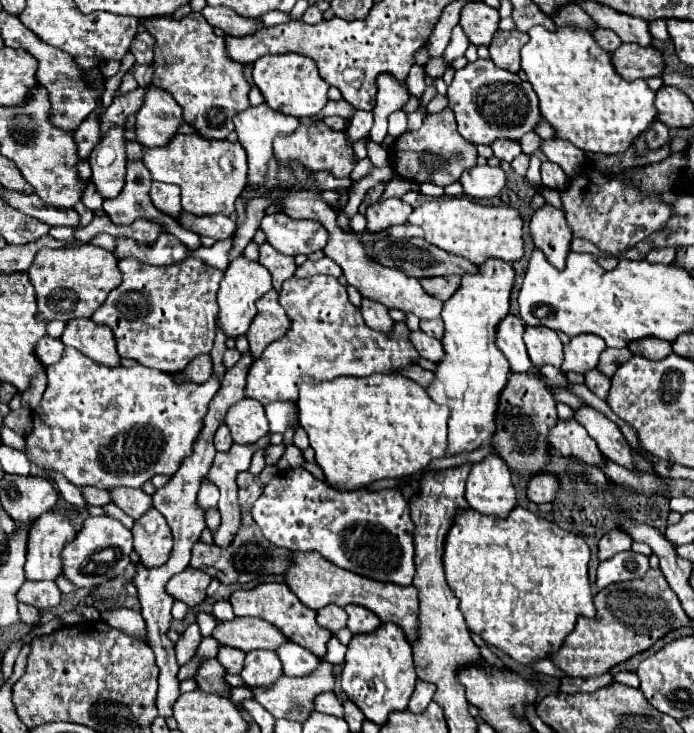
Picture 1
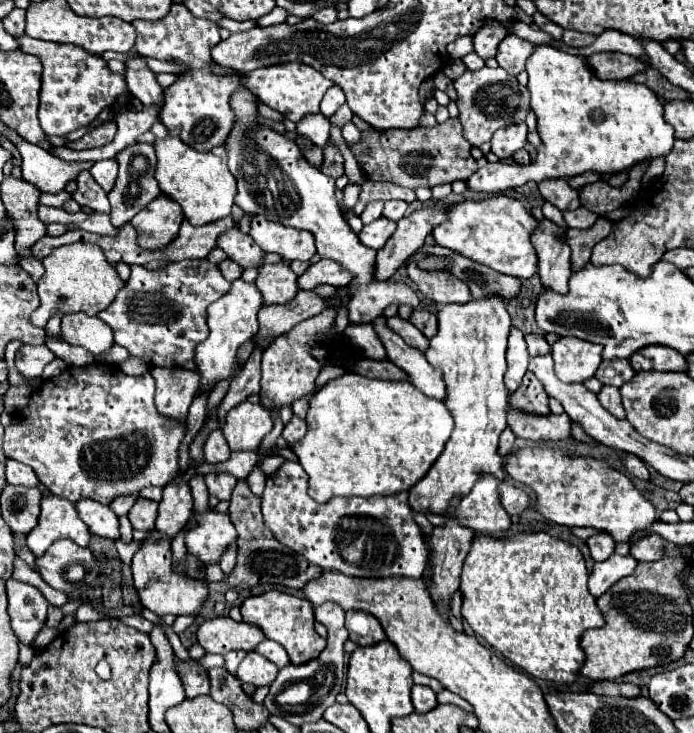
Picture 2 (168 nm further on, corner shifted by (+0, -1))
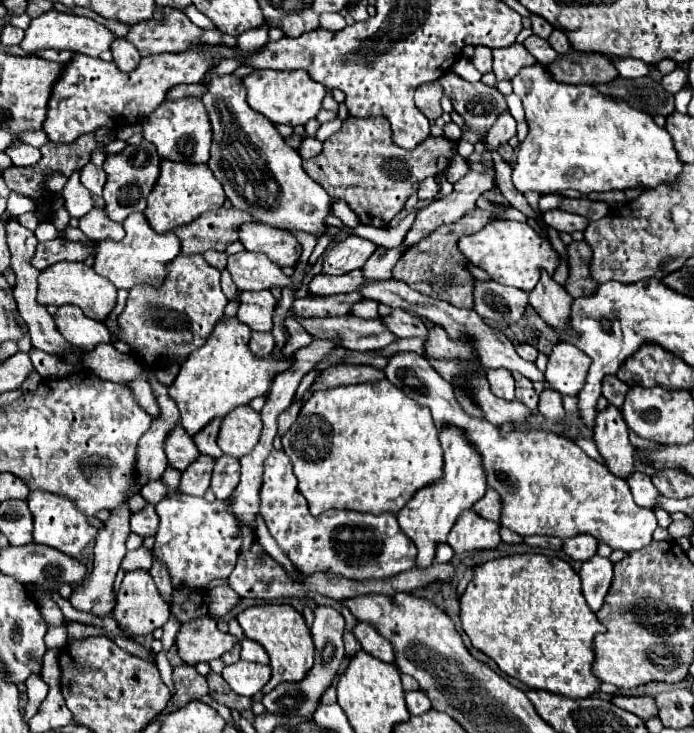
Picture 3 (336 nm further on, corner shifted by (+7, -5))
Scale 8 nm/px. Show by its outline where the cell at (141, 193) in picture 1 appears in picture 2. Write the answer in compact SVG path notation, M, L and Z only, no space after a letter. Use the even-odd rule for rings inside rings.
M133 143L133 145L125 147L123 151L119 151L115 155L115 159L119 163L119 175L117 175L115 187L109 191L109 201L111 201L111 223L115 227L121 227L121 225L129 223L133 219L133 215L137 215L145 205L149 205L153 199L157 199L157 195L161 195L161 191L153 177L155 165L157 165L153 143Z

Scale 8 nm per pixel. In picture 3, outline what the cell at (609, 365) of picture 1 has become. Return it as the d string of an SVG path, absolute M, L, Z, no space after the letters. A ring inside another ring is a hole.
M608 375L608 377L602 381L602 395L604 395L604 397L608 399L608 403L612 403L612 405L622 407L626 393L628 393L628 385L622 383L616 375Z

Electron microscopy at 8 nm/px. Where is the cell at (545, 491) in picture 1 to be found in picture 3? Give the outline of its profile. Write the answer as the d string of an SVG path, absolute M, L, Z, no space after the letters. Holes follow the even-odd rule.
M488 487L486 495L484 495L478 503L474 503L472 509L474 509L478 515L482 515L484 519L498 521L500 515L502 515L502 499L500 499L500 495L498 495L492 487Z

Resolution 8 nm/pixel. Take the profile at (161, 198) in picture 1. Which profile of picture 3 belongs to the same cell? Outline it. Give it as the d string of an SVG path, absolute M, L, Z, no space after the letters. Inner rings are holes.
M144 213L128 215L128 219L122 225L124 225L126 237L122 241L108 239L108 241L100 243L96 261L92 265L94 271L122 289L130 289L136 283L152 283L158 287L162 283L162 279L166 277L164 265L180 253L180 239L174 233L166 233L166 235L156 233L150 227L150 223L146 223Z

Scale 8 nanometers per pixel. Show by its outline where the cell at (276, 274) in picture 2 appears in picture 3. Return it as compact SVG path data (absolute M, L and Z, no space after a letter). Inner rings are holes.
M244 291L240 295L238 319L252 327L252 331L272 331L272 311L276 299L270 291Z

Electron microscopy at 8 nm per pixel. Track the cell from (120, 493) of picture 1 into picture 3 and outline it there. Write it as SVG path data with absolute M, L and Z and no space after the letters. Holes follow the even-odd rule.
M148 503L142 511L132 513L130 529L132 529L132 533L138 533L140 537L156 535L156 531L158 531L158 515L156 515L154 505Z

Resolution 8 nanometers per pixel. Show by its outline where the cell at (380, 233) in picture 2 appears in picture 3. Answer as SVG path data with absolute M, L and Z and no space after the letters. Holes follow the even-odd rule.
M348 235L344 241L340 241L326 253L322 271L328 275L344 275L348 271L360 269L366 263L366 259L376 251L376 247L378 245L370 239Z

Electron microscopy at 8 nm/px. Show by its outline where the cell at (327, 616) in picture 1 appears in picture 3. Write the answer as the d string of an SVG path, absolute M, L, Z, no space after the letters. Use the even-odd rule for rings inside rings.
M316 607L314 609L314 625L310 629L310 635L316 645L314 667L306 673L306 677L302 681L280 683L270 693L266 693L262 697L262 705L266 707L268 713L282 715L282 717L308 717L308 715L312 715L320 705L320 697L326 693L328 687L332 687L334 679L338 677L338 669L344 659L344 643L342 643L344 617L342 617L342 613L336 611L334 607Z

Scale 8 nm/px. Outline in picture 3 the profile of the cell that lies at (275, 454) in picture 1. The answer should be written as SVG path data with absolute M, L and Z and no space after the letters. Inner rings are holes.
M300 399L294 401L294 403L278 417L278 435L280 435L280 437L294 425L294 421L296 421L296 417L298 417L298 411L300 411Z

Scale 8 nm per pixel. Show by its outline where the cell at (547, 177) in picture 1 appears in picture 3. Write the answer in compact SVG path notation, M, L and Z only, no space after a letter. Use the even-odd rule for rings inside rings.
M550 209L550 211L546 211L542 217L544 217L544 221L546 221L552 229L556 229L556 231L566 231L566 233L572 233L572 231L576 231L576 229L584 231L584 229L588 227L588 223L590 223L586 217L572 215L572 213L562 211L562 209Z

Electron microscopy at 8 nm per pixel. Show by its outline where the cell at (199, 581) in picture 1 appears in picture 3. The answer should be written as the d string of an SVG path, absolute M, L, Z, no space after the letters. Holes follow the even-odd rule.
M136 569L136 571L128 571L124 575L124 581L120 585L120 593L116 599L116 607L114 607L114 617L130 637L152 633L156 627L162 627L168 621L170 607L164 601L164 597L160 595L150 571Z

